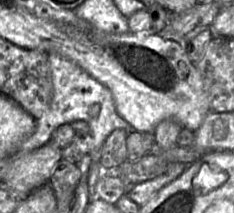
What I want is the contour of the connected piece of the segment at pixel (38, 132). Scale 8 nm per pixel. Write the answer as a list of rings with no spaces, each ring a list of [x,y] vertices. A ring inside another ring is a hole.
[[[49,53],[49,64],[53,84],[53,96],[50,107],[36,120],[34,133],[24,140],[17,153],[27,153],[45,146],[50,142],[52,133],[55,129],[63,124],[70,124],[77,120],[86,121],[90,126],[90,135],[93,138],[92,149],[89,153],[91,165],[88,177],[88,184],[92,197],[94,195],[96,182],[103,173],[100,165],[100,158],[105,140],[116,129],[124,129],[128,131],[128,133],[134,130],[131,125],[118,114],[110,90],[85,72],[75,62],[57,53]]]

